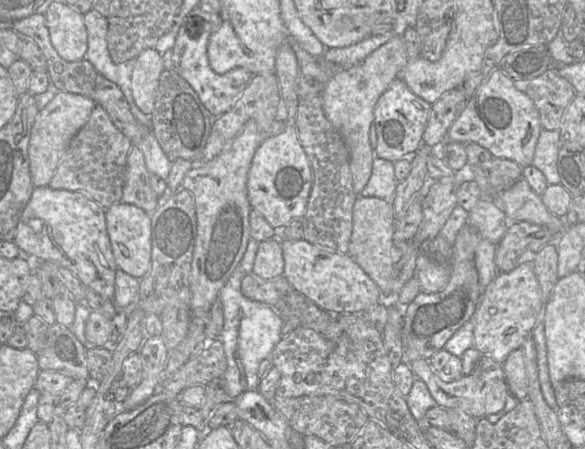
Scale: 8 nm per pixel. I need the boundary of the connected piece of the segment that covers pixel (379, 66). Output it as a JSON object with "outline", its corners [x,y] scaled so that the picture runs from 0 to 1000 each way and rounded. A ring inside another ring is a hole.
{"outline":[[[677,80],[614,143],[579,156],[559,183],[552,203],[554,254],[595,327],[603,416],[612,437],[627,412],[638,379],[641,343],[632,318],[632,283],[639,274],[641,236],[697,138],[689,80]]]}

